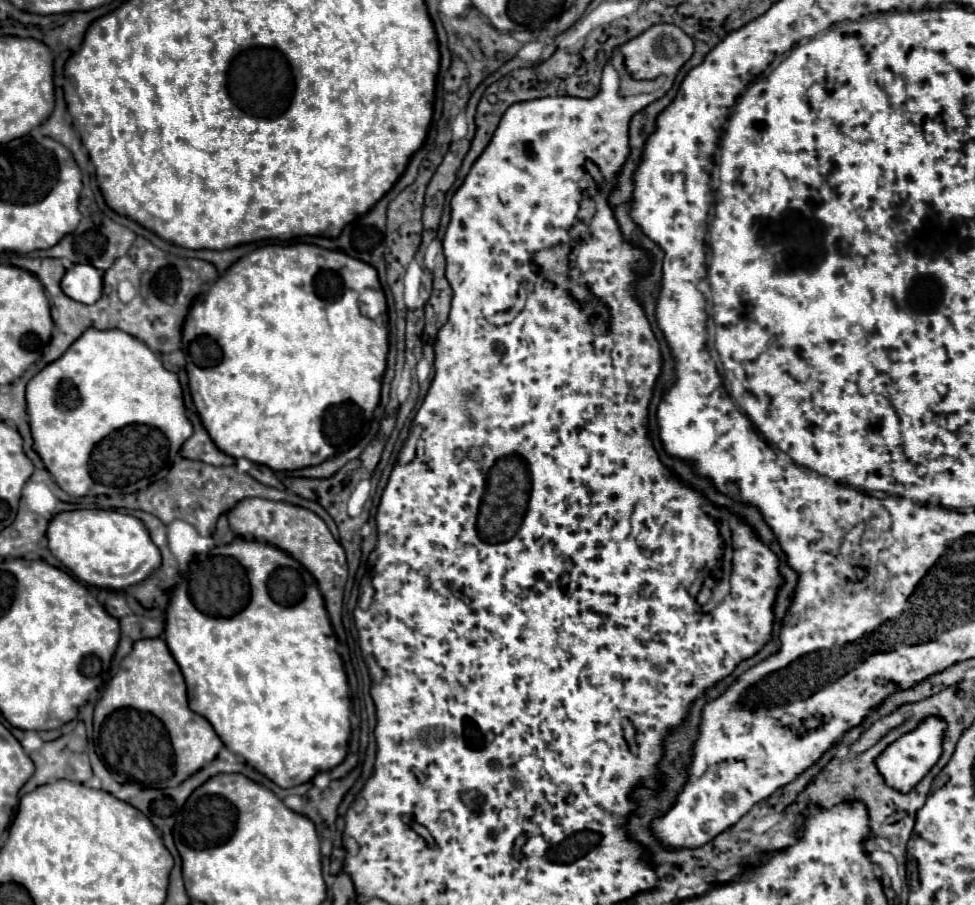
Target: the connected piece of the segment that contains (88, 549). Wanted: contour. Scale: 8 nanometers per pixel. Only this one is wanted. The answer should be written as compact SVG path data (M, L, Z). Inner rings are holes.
M81 509L61 512L47 530L51 554L79 580L119 592L147 580L161 566L161 552L153 544L145 524L114 509Z

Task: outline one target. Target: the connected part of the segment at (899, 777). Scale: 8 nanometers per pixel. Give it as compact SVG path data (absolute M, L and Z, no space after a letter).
M927 716L923 718L915 730L903 734L901 738L897 738L895 742L891 742L877 758L875 758L875 766L879 770L879 774L883 776L885 784L895 788L895 790L911 790L915 788L915 784L919 784L919 780L935 766L935 762L939 760L941 752L943 752L943 734L947 730L947 722L941 716Z

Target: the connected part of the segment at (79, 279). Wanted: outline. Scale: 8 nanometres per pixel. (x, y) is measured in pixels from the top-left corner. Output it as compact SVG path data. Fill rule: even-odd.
M75 264L63 276L61 288L73 300L81 304L93 304L101 298L103 276L97 268L91 268L91 264Z

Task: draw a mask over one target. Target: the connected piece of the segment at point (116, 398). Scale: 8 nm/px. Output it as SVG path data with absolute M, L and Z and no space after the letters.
M91 328L91 332L83 332L79 336L79 340L75 340L75 344L71 344L71 348L59 360L55 360L55 364L45 366L37 376L31 378L31 382L27 384L27 414L29 414L29 424L31 424L37 454L41 456L41 460L45 462L45 468L53 474L53 478L61 486L61 490L65 490L71 496L101 496L101 494L113 496L119 492L121 494L133 494L133 492L145 490L155 480L161 480L167 476L167 472L169 472L173 460L177 458L183 442L193 432L193 426L191 426L189 418L185 416L183 392L181 392L181 384L177 380L177 374L165 370L155 352L151 352L141 340L137 340L135 336L131 336L123 330L99 332L99 330Z

